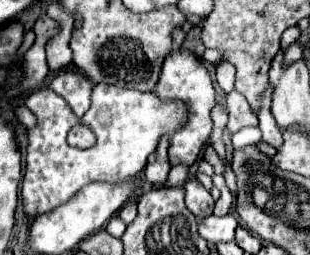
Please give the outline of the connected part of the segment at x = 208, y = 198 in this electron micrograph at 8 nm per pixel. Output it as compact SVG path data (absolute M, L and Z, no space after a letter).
M188 179L184 185L186 191L186 207L190 213L194 213L196 217L208 217L214 209L214 199L212 195L200 185L198 179Z

